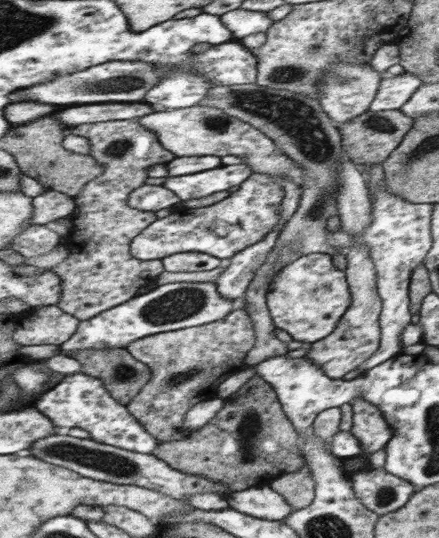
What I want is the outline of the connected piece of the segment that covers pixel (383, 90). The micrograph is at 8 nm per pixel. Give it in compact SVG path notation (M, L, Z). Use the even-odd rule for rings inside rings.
M410 72L383 79L375 100L371 102L370 112L400 110L402 105L411 100L421 84L422 79Z

